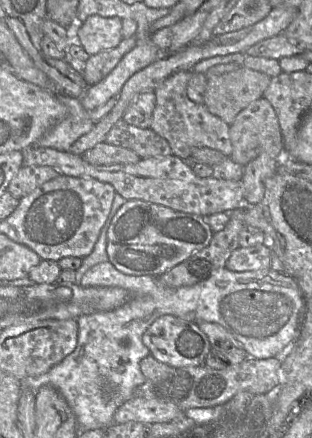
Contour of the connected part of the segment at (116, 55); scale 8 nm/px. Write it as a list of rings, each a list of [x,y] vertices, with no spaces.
[[[136,38],[123,39],[113,49],[92,55],[84,65],[83,78],[89,86],[103,80],[119,63],[119,61],[136,45]]]

